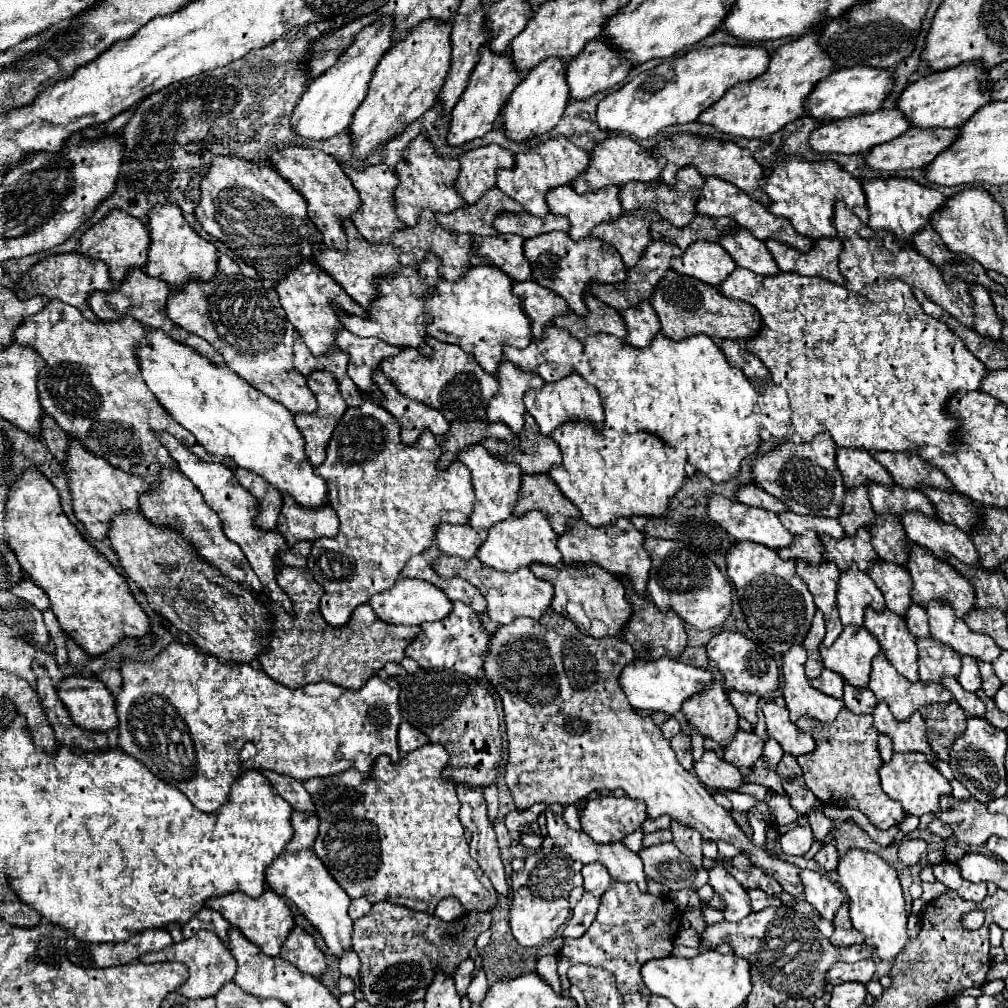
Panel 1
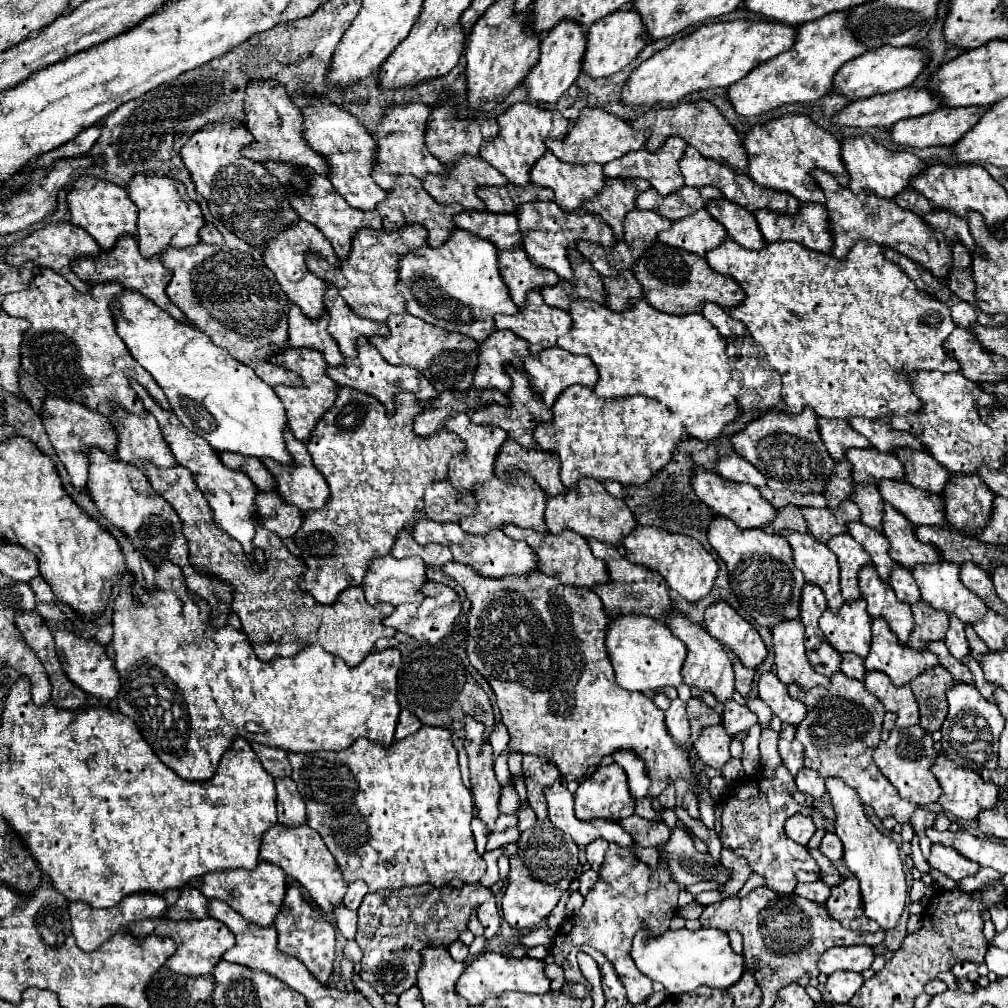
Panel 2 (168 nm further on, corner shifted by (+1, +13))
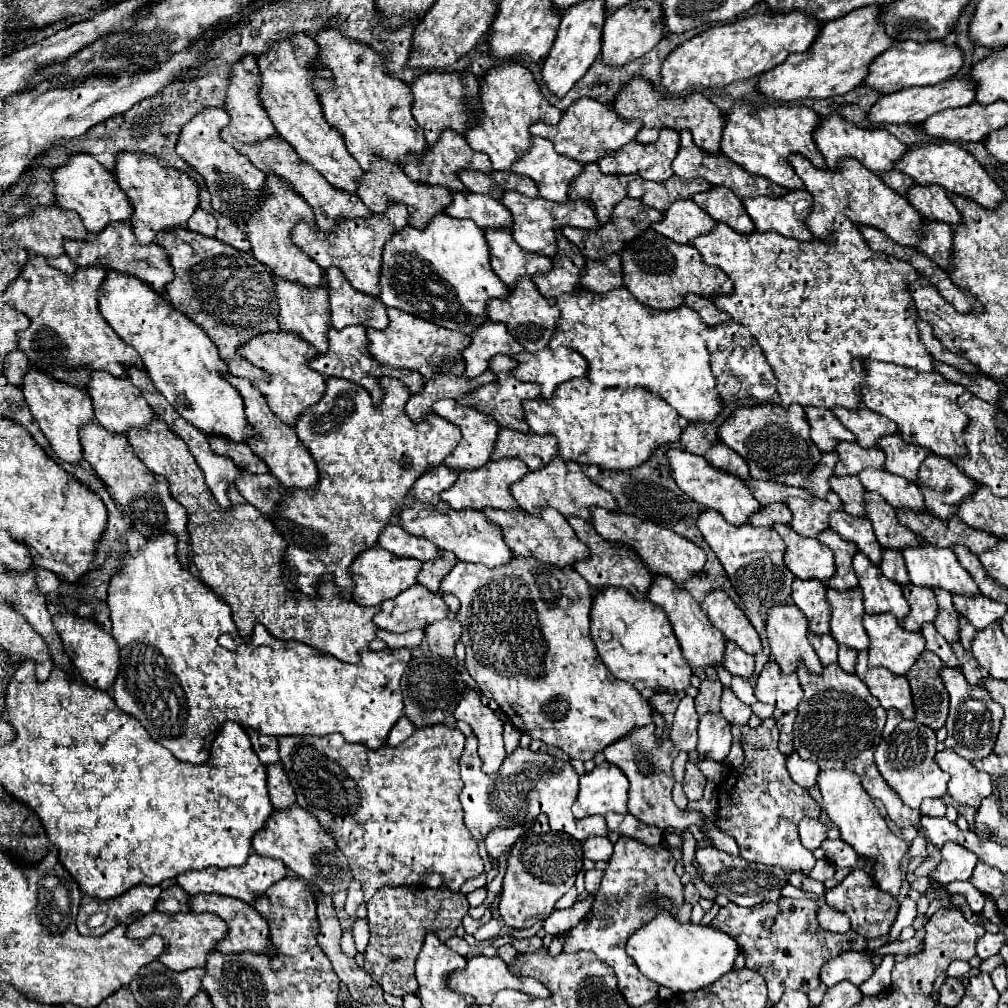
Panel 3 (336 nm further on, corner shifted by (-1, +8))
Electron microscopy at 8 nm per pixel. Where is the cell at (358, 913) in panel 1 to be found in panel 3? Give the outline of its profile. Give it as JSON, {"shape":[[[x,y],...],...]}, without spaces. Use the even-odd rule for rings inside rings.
{"shape":[[[353,880],[353,882],[349,884],[349,890],[347,890],[347,892],[349,892],[349,894],[347,894],[347,902],[345,902],[345,912],[347,912],[349,916],[355,916],[355,912],[357,912],[357,908],[359,908],[359,904],[363,902],[361,882]]]}

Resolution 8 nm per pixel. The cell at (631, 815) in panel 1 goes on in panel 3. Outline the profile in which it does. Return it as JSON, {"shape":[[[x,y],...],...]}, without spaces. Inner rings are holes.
{"shape":[[[603,762],[595,766],[593,772],[581,776],[579,794],[573,804],[573,814],[577,818],[607,812],[625,814],[627,792],[629,792],[627,776],[617,766]]]}

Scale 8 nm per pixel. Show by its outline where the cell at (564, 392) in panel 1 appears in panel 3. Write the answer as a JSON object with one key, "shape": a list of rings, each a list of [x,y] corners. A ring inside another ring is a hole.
{"shape":[[[545,348],[541,352],[521,352],[515,356],[517,366],[513,376],[517,380],[535,380],[541,386],[541,396],[551,396],[555,388],[571,378],[585,376],[587,362],[569,348]]]}

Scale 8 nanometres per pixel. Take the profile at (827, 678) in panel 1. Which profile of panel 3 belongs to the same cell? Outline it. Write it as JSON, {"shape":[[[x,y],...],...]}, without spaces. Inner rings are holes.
{"shape":[[[809,632],[809,642],[815,648],[823,666],[829,666],[829,664],[837,662],[837,642],[833,640],[833,636],[829,632],[827,634]]]}

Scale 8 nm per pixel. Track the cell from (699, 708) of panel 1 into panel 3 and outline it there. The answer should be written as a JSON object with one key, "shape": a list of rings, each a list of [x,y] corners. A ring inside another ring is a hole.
{"shape":[[[655,574],[655,580],[647,592],[647,598],[655,604],[659,604],[669,620],[671,620],[671,626],[675,630],[675,636],[683,648],[683,656],[687,658],[687,662],[691,664],[693,670],[697,668],[707,668],[707,666],[713,666],[713,664],[721,664],[723,660],[723,652],[725,652],[725,636],[711,626],[709,618],[707,618],[707,612],[703,610],[701,604],[695,602],[695,598],[681,586],[677,586],[671,578],[667,576],[657,576]]]}

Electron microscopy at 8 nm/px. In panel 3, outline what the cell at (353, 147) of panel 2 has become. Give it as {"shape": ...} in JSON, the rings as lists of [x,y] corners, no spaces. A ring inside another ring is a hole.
{"shape":[[[295,32],[289,38],[275,42],[267,52],[257,58],[261,84],[259,84],[259,98],[263,108],[267,110],[277,134],[287,140],[299,158],[311,164],[317,172],[321,172],[333,186],[355,192],[355,186],[361,178],[361,166],[357,166],[355,158],[347,152],[343,136],[329,126],[323,118],[323,110],[319,104],[317,94],[313,92],[313,74],[311,62],[317,56],[315,40],[305,32]]]}

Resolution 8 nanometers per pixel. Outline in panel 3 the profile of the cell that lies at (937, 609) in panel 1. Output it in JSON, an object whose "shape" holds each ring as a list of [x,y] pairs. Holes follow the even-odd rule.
{"shape":[[[925,540],[917,546],[903,546],[901,554],[909,568],[909,578],[917,586],[941,586],[957,594],[977,594],[977,584],[967,570],[957,562],[951,548],[939,548]]]}

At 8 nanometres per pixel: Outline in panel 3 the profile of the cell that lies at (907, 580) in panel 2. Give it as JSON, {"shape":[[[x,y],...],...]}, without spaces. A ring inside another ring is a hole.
{"shape":[[[883,548],[883,558],[881,558],[881,564],[879,564],[881,572],[889,578],[889,580],[895,580],[897,584],[909,584],[909,574],[905,570],[905,560],[901,556],[899,550],[889,550],[889,548]]]}

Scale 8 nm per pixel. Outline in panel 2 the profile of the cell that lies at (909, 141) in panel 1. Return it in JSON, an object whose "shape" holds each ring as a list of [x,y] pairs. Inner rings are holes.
{"shape":[[[939,107],[933,113],[915,117],[915,119],[901,119],[899,123],[891,125],[889,129],[889,137],[895,145],[903,145],[903,147],[915,147],[915,149],[925,149],[925,147],[951,147],[953,143],[957,143],[977,121],[979,117],[987,111],[987,107],[979,107],[979,109],[943,109]]]}

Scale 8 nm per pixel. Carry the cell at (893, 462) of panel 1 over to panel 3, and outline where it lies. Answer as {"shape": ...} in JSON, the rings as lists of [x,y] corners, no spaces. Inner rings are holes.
{"shape":[[[835,406],[831,410],[839,422],[855,434],[855,442],[863,448],[873,448],[877,438],[887,436],[887,434],[897,434],[897,424],[891,422],[889,418],[869,410],[869,408],[859,408],[859,410],[847,410],[841,406]]]}

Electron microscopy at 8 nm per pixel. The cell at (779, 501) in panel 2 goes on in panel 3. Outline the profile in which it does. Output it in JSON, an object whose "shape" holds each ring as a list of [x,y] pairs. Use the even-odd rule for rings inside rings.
{"shape":[[[747,478],[745,486],[753,492],[753,496],[759,500],[761,506],[773,504],[773,502],[787,502],[789,496],[797,496],[797,498],[805,498],[809,500],[811,494],[805,488],[793,488],[793,486],[785,486],[779,482],[765,482],[765,480],[757,480],[757,478]]]}

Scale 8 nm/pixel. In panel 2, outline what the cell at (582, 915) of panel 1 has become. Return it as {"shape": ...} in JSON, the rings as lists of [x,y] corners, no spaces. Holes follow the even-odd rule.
{"shape":[[[587,869],[587,871],[583,871],[581,873],[581,877],[579,877],[579,893],[585,897],[593,887],[595,887],[595,881],[597,881],[597,873],[593,871],[593,869]]]}

